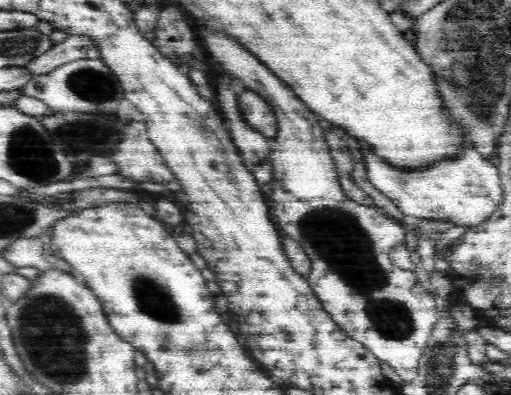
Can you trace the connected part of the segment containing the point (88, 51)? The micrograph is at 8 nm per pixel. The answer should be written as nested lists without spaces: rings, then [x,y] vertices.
[[[70,35],[32,63],[25,65],[25,68],[34,74],[43,75],[61,65],[81,59],[102,60],[93,41],[87,37]]]

